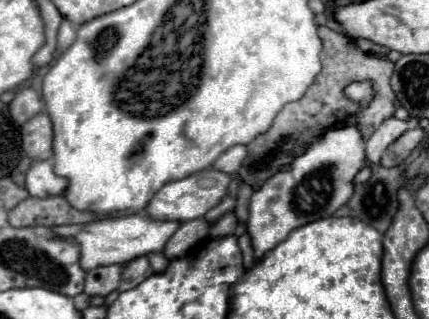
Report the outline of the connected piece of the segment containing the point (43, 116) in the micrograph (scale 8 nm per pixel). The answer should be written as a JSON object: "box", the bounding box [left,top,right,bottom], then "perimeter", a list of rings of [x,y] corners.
{"box":[21,113,53,159],"perimeter":[[[39,113],[29,119],[21,127],[21,141],[23,151],[31,159],[51,159],[53,157],[53,129],[51,119],[47,113]]]}

